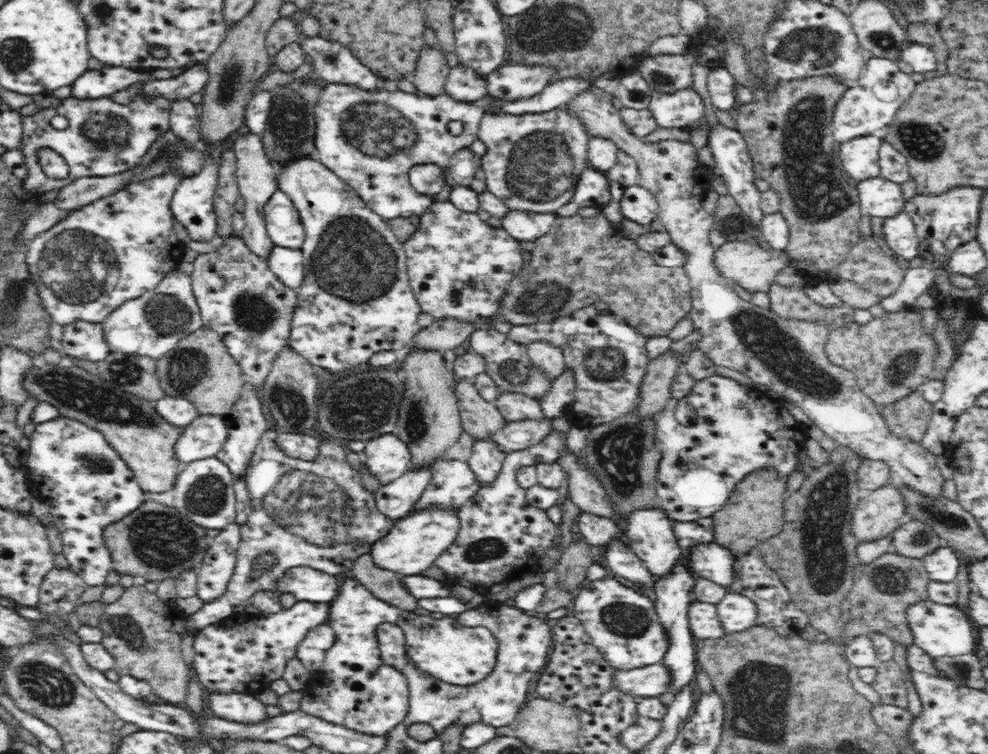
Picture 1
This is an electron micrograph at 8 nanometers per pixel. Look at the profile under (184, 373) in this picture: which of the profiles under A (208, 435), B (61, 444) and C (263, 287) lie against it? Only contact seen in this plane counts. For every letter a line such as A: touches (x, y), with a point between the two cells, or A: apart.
A: touches (212, 414)
B: apart
C: touches (227, 349)

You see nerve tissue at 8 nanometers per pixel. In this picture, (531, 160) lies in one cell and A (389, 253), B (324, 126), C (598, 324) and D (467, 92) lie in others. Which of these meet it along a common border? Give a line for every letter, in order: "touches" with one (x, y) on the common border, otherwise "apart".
A: apart
B: touches (534, 112)
C: apart
D: apart

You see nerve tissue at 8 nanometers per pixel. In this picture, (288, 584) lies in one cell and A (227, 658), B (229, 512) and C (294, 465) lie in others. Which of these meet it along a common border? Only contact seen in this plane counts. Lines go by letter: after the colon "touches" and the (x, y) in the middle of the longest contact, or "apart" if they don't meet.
A: touches (314, 602)
B: apart
C: touches (303, 566)

